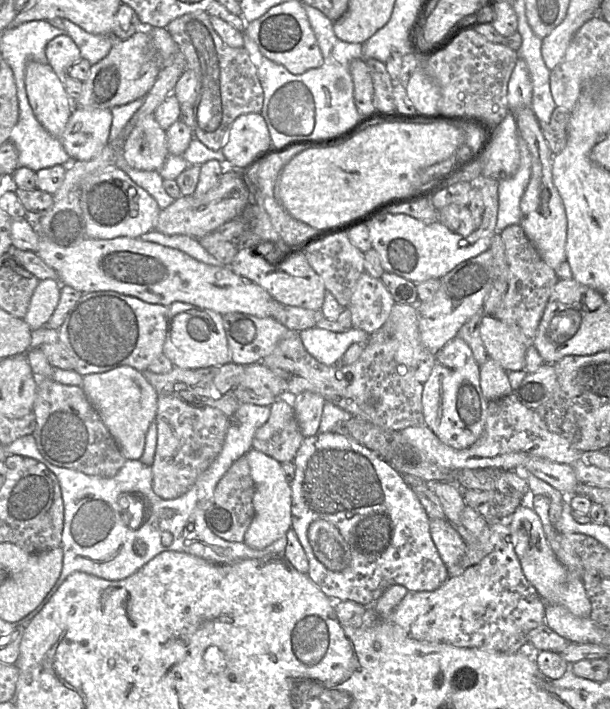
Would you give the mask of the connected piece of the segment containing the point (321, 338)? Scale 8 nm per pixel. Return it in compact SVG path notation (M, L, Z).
M313 327L300 331L299 335L305 350L317 361L328 366L339 364L350 345L366 344L370 336L354 327L343 332Z

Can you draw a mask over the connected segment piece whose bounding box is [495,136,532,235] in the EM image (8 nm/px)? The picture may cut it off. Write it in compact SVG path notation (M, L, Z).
M519 136L518 147L520 164L510 177L502 178L498 186L498 215L495 233L500 233L507 226L520 224L520 202L531 178L532 158L526 141Z

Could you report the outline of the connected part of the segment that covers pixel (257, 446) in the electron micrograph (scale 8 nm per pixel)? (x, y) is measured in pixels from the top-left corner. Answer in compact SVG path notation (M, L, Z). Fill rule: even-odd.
M280 397L270 406L268 420L256 430L252 449L283 464L293 462L302 440L291 399Z

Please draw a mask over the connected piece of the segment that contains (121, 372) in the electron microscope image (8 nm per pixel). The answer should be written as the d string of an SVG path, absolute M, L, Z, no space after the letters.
M120 366L105 373L89 374L82 379L82 389L124 458L139 460L148 428L156 417L158 401L158 393L143 373L131 366Z

